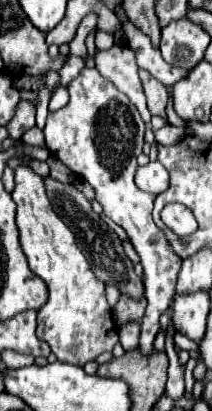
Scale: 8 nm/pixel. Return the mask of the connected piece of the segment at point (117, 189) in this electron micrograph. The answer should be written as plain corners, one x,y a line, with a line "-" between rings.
82,69
80,75
68,85
70,101
66,107
48,115
44,137
46,147
56,159
60,159
74,175
90,183
96,201
102,205
104,213
120,225
144,267
144,289
146,289
146,313
142,317
140,353
150,357
154,353
154,339
160,331
160,315
164,315
174,303
176,281
182,259
172,251
162,229
156,227
152,219
154,195
144,193
134,183
136,157
142,153
144,145
144,121
138,109
122,95
108,79
102,79
96,69

